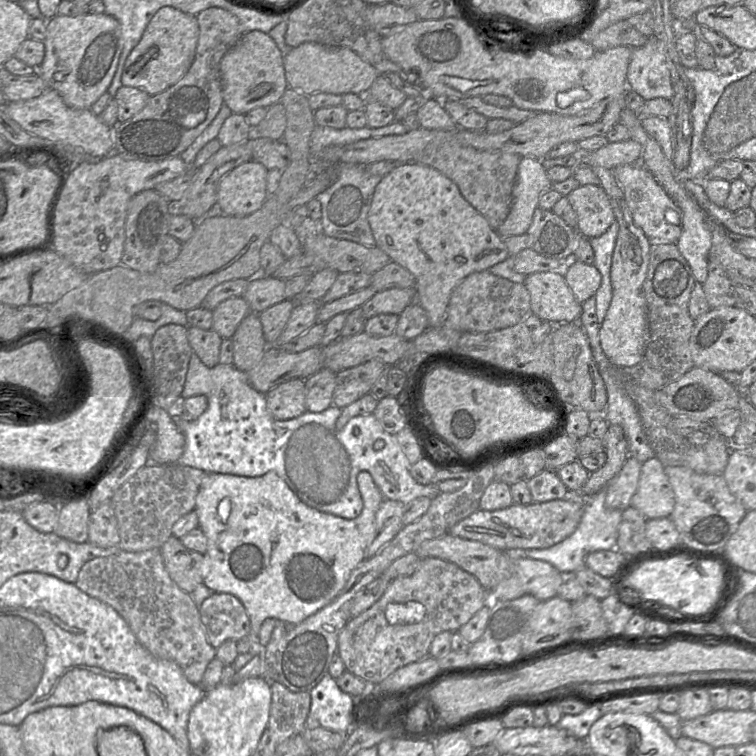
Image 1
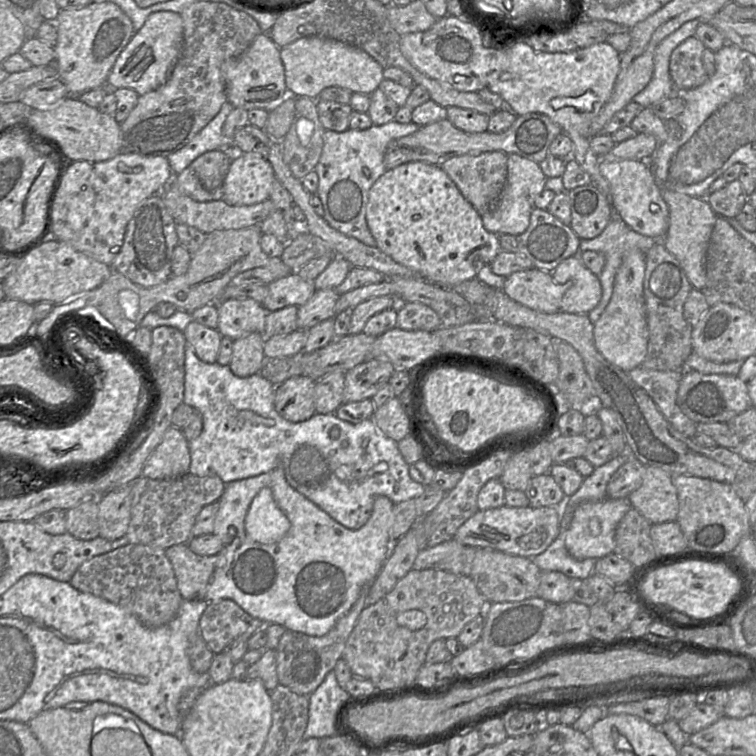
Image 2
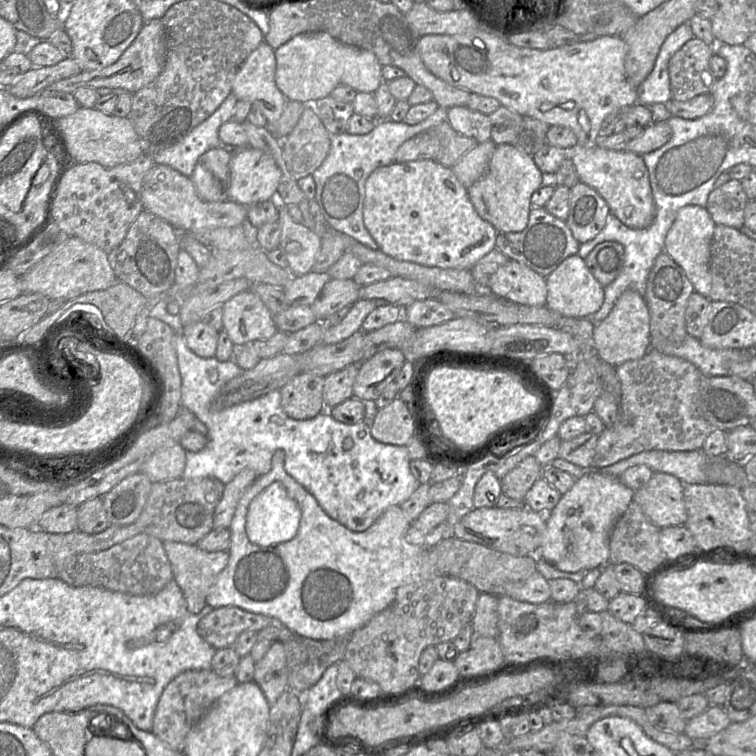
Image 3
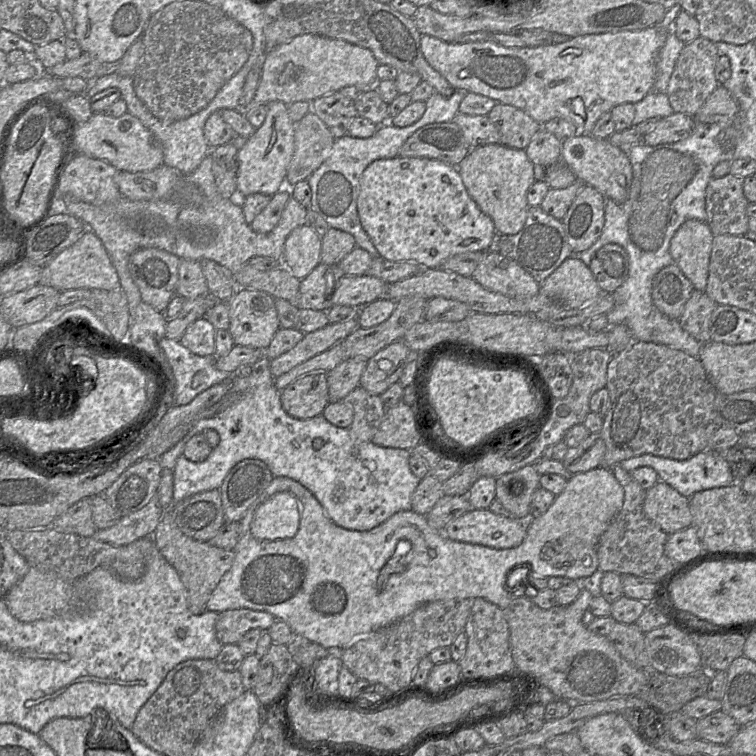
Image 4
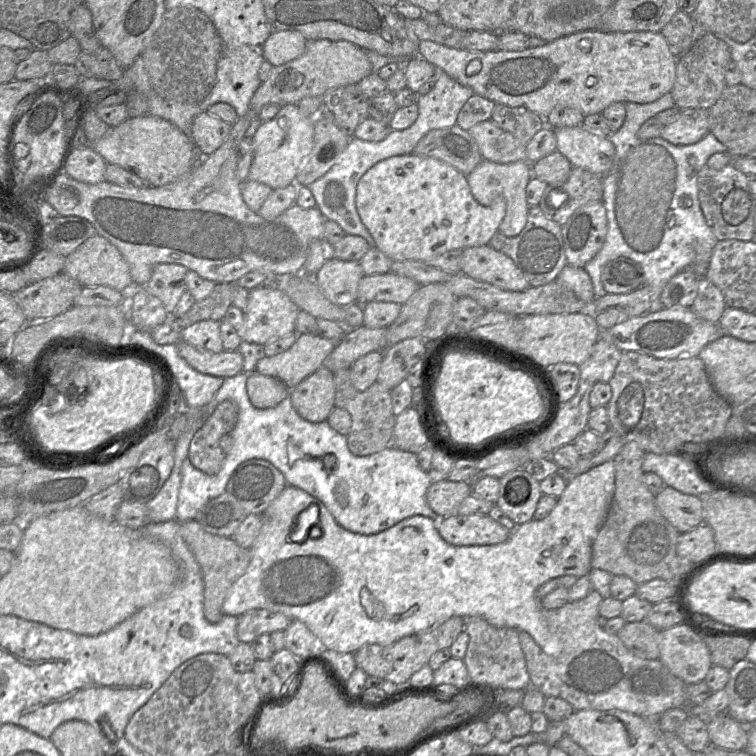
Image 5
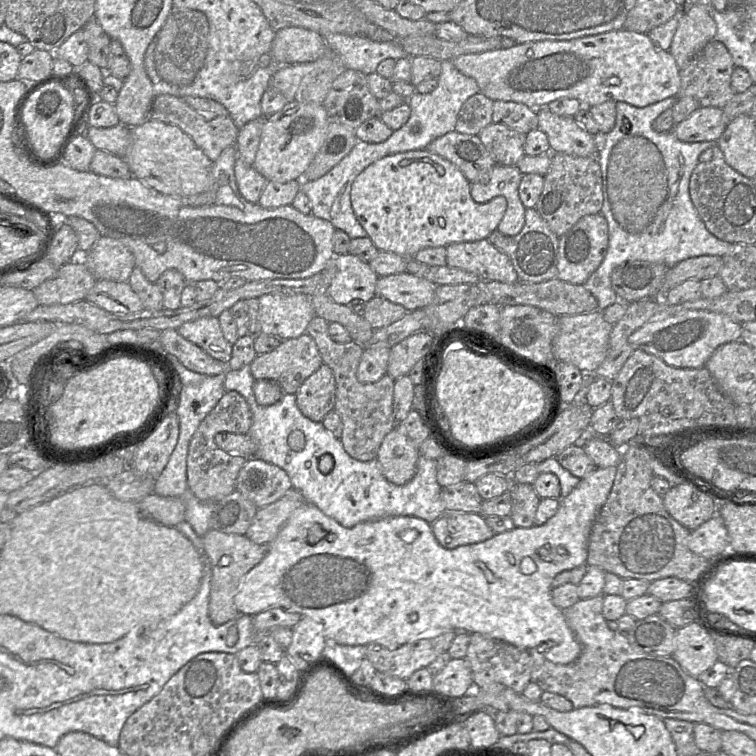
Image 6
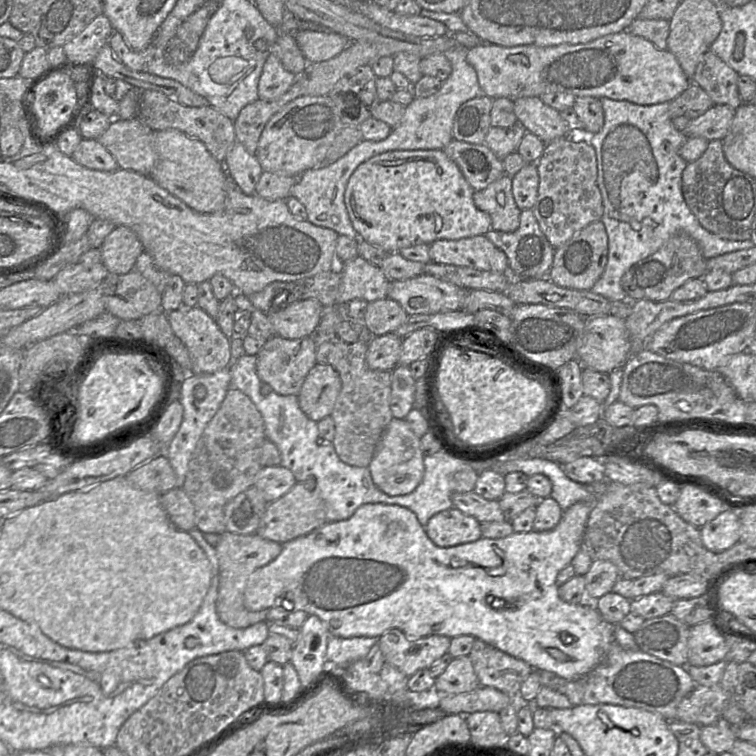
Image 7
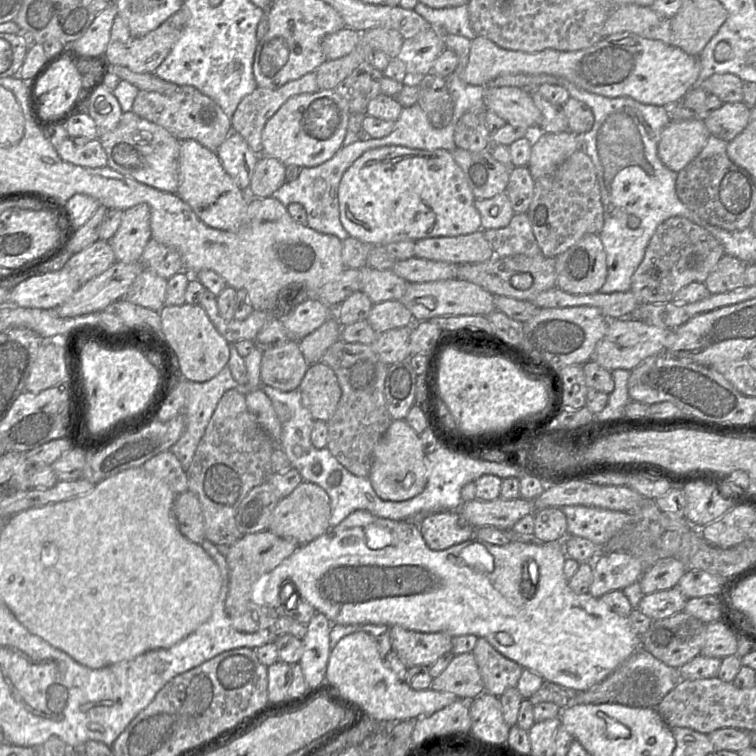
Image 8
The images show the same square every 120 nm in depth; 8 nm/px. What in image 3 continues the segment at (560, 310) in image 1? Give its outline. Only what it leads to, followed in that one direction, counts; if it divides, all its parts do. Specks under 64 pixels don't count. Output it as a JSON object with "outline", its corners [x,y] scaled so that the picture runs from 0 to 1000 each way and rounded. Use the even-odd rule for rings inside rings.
{"outline":[[[673,344],[652,361],[646,378],[657,393],[683,402],[722,403],[722,366],[683,344]]]}

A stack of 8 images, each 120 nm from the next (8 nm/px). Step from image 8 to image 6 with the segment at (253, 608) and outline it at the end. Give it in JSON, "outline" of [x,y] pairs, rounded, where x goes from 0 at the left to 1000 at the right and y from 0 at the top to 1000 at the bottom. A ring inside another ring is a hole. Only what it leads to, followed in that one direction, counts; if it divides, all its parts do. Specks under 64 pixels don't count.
{"outline":[[[278,700],[267,714],[280,751],[276,817],[282,825],[292,827],[321,812],[315,808],[310,790],[321,763],[351,737],[353,721],[339,720],[325,708],[303,706],[284,700]]]}

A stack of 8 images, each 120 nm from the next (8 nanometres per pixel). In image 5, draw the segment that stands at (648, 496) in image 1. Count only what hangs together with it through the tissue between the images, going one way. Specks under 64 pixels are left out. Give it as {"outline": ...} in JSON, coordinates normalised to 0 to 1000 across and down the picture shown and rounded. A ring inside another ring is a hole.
{"outline":[[[881,643],[866,656],[876,683],[898,704],[907,705],[931,692],[930,659]]]}

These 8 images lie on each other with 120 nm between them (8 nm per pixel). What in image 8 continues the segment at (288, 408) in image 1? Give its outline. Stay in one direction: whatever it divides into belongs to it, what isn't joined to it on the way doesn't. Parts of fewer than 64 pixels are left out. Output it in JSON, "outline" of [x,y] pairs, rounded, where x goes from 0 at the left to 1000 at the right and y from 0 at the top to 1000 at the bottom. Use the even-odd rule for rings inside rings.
{"outline":[[[425,478],[409,484],[396,516],[401,536],[417,557],[434,558],[442,549],[452,522],[443,492]]]}

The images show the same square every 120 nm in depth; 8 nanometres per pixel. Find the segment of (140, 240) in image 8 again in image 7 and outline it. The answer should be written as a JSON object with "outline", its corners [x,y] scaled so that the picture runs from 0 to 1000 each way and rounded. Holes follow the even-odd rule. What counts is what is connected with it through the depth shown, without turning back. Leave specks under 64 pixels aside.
{"outline":[[[153,299],[131,329],[135,348],[146,364],[172,360],[190,332],[181,311],[167,299]]]}

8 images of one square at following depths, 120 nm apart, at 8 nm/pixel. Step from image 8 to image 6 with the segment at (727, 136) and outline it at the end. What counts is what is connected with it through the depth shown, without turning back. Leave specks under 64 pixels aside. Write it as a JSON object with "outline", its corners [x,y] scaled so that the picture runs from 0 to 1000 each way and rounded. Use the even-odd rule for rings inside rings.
{"outline":[[[925,142],[910,156],[892,165],[890,177],[902,188],[948,188],[962,168],[954,143]]]}

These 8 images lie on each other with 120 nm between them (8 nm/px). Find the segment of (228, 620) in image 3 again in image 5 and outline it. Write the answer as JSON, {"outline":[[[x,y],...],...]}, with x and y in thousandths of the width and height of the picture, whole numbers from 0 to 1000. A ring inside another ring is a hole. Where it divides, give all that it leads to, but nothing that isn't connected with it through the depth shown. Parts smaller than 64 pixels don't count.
{"outline":[[[333,806],[316,815],[313,841],[319,849],[332,851],[345,839],[377,835],[386,820],[372,810]]]}

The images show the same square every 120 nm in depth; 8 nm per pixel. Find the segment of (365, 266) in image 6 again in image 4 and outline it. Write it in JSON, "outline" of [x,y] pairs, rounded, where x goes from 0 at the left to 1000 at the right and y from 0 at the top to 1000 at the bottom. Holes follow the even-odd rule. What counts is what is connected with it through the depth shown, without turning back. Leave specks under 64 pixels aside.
{"outline":[[[423,348],[409,364],[397,370],[397,406],[434,411],[438,393],[455,365],[447,351]]]}

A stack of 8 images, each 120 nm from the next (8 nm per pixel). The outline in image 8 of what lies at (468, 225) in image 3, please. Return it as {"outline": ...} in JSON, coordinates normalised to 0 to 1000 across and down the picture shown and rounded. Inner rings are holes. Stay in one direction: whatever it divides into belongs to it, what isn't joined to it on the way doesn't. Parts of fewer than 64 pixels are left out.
{"outline":[[[504,193],[483,200],[455,228],[447,247],[450,292],[462,312],[468,313],[487,325],[509,325],[516,321],[536,317],[553,319],[574,313],[603,313],[624,310],[636,303],[636,286],[627,272],[628,261],[623,253],[612,225],[604,217],[598,200],[589,197],[557,198],[536,193]]]}

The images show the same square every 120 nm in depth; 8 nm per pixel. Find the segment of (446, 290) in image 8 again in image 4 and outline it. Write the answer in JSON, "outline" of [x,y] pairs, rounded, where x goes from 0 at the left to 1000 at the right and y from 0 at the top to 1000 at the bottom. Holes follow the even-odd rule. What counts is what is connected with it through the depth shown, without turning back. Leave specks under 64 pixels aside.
{"outline":[[[454,365],[438,393],[439,405],[479,407],[509,393],[511,374],[495,365]]]}

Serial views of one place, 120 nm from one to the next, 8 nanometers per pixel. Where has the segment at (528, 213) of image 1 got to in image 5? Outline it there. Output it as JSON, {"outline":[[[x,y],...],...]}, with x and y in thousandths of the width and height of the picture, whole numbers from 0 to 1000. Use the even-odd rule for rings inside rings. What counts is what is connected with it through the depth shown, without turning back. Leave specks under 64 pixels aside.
{"outline":[[[640,210],[618,231],[623,255],[636,271],[647,272],[659,259],[668,263],[669,284],[660,298],[659,307],[669,313],[687,311],[697,295],[701,272],[696,265],[696,246],[704,234],[702,217],[697,213],[661,217]]]}

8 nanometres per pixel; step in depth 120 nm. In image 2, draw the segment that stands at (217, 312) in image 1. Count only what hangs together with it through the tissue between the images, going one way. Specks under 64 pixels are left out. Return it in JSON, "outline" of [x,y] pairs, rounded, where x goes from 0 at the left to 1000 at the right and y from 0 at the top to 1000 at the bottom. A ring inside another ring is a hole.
{"outline":[[[333,394],[292,396],[287,399],[288,438],[308,451],[332,439],[349,442],[352,409]]]}

